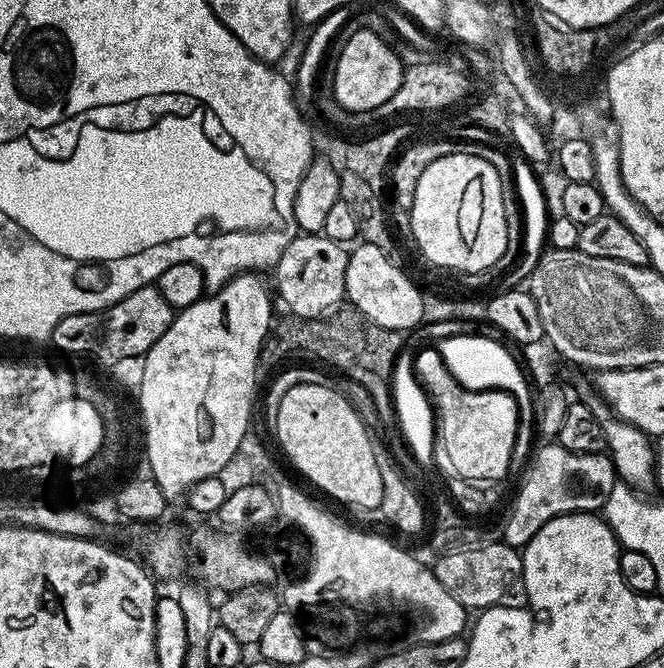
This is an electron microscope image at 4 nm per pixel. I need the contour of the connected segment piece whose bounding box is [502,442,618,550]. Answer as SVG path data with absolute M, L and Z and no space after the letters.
M544 442L528 464L528 473L520 484L512 513L504 524L503 543L522 550L530 538L538 534L540 527L555 516L569 516L572 512L599 513L617 482L612 457L604 452L574 454L574 450L566 450L561 444Z

